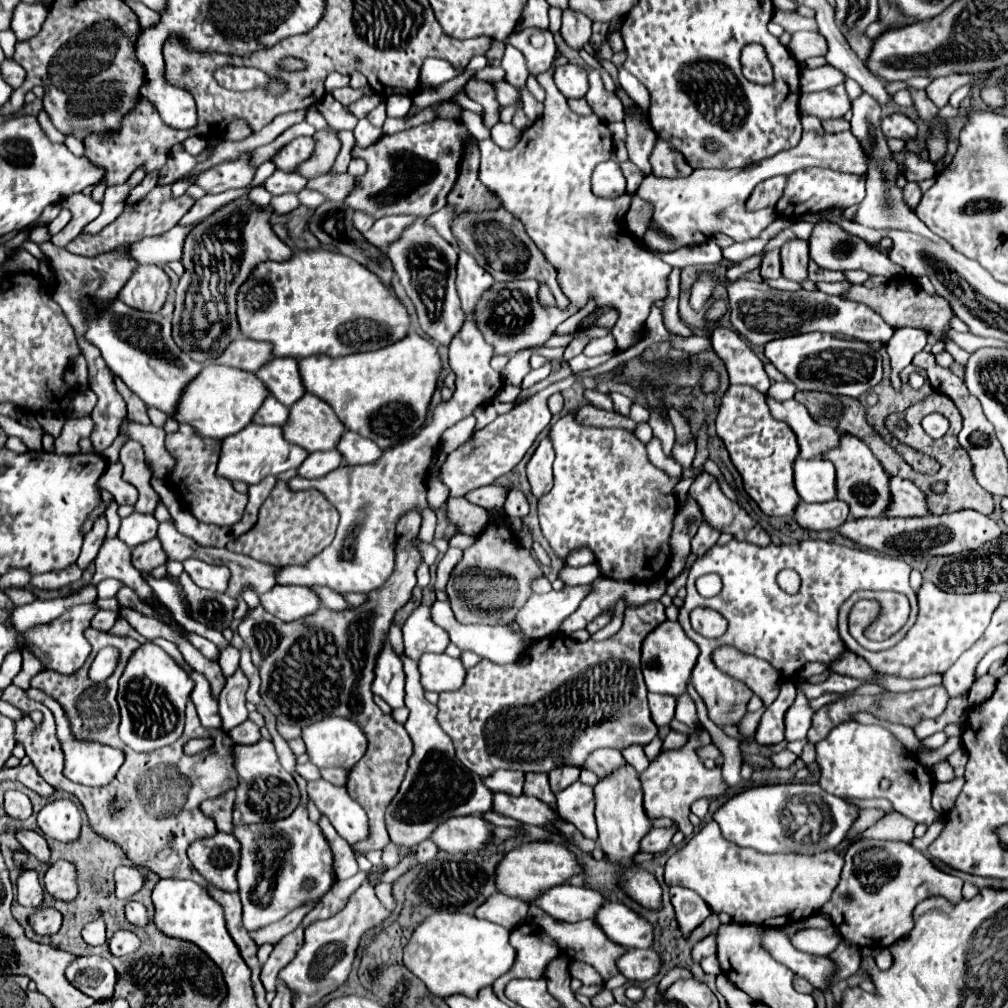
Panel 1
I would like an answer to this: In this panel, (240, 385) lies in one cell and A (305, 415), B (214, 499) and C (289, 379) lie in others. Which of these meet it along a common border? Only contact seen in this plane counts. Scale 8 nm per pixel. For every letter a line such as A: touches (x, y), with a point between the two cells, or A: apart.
A: apart
B: touches (198, 433)
C: touches (263, 383)

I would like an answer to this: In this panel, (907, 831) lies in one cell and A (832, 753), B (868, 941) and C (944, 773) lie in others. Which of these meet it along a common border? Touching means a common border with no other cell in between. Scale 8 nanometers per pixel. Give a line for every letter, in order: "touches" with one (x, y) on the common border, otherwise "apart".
A: touches (905, 816)
B: touches (882, 840)
C: apart

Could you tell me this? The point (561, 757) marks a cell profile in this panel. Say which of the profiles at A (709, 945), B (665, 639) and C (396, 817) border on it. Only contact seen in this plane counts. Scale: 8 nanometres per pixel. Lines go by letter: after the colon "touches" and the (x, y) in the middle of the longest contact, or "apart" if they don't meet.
A: apart
B: touches (640, 655)
C: touches (453, 745)

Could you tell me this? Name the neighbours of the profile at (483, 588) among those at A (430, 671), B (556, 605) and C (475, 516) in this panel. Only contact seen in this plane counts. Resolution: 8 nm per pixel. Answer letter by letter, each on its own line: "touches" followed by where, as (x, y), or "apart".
A: apart
B: touches (521, 607)
C: touches (484, 527)

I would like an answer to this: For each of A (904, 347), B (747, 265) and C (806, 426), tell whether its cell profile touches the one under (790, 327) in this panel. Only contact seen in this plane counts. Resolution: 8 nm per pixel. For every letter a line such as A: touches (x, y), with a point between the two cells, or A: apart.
A: touches (891, 338)
B: touches (734, 279)
C: apart

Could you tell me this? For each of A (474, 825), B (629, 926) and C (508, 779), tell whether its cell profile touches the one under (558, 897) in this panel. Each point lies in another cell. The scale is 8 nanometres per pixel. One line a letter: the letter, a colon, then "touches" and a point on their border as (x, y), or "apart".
A: apart
B: touches (599, 910)
C: apart

